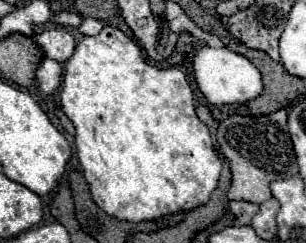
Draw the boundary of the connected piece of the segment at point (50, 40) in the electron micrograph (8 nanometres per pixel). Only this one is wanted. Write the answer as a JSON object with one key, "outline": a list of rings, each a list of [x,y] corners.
{"outline":[[[46,28],[32,36],[34,42],[44,50],[46,58],[66,62],[74,52],[74,36],[66,28]]]}

